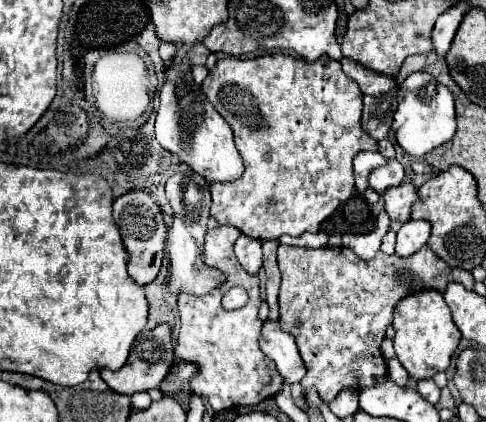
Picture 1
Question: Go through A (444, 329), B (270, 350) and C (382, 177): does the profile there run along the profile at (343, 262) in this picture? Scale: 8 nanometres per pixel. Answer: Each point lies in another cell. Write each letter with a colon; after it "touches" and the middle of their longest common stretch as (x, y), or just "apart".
A: touches (412, 294)
B: touches (296, 346)
C: apart

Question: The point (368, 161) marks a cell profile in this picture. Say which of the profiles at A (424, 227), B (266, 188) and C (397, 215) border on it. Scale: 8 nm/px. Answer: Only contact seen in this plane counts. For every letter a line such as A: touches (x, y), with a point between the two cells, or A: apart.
A: apart
B: touches (353, 168)
C: apart

